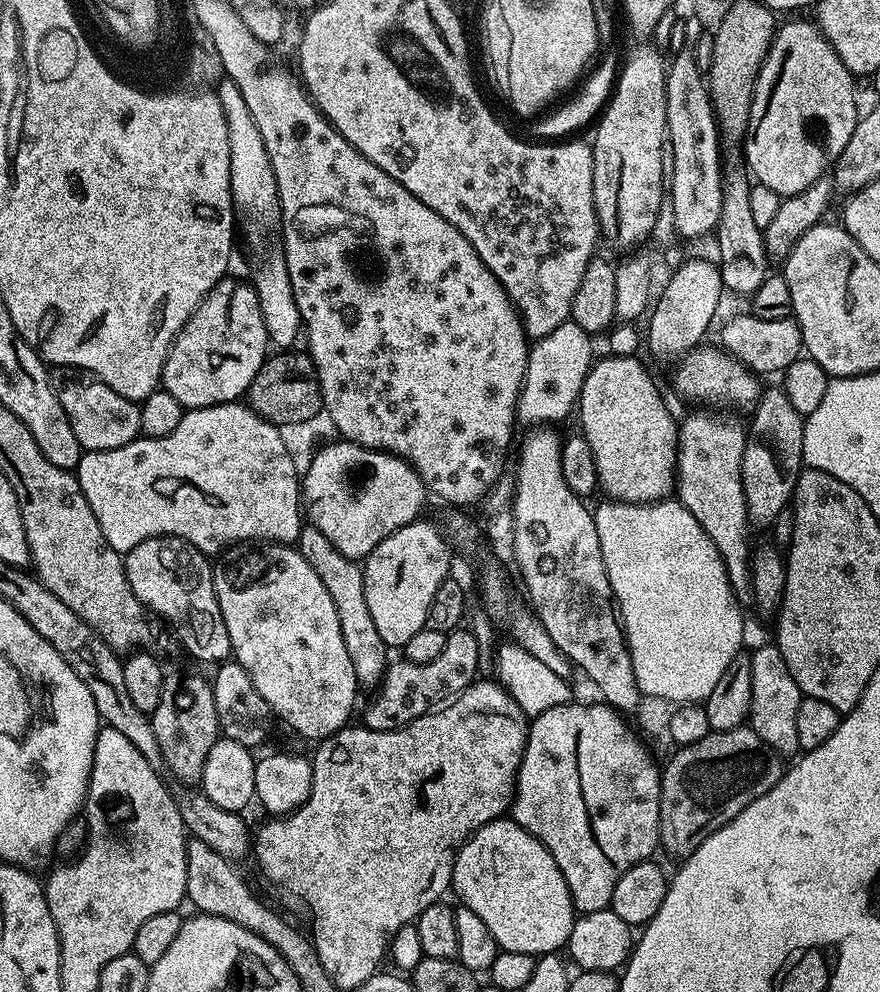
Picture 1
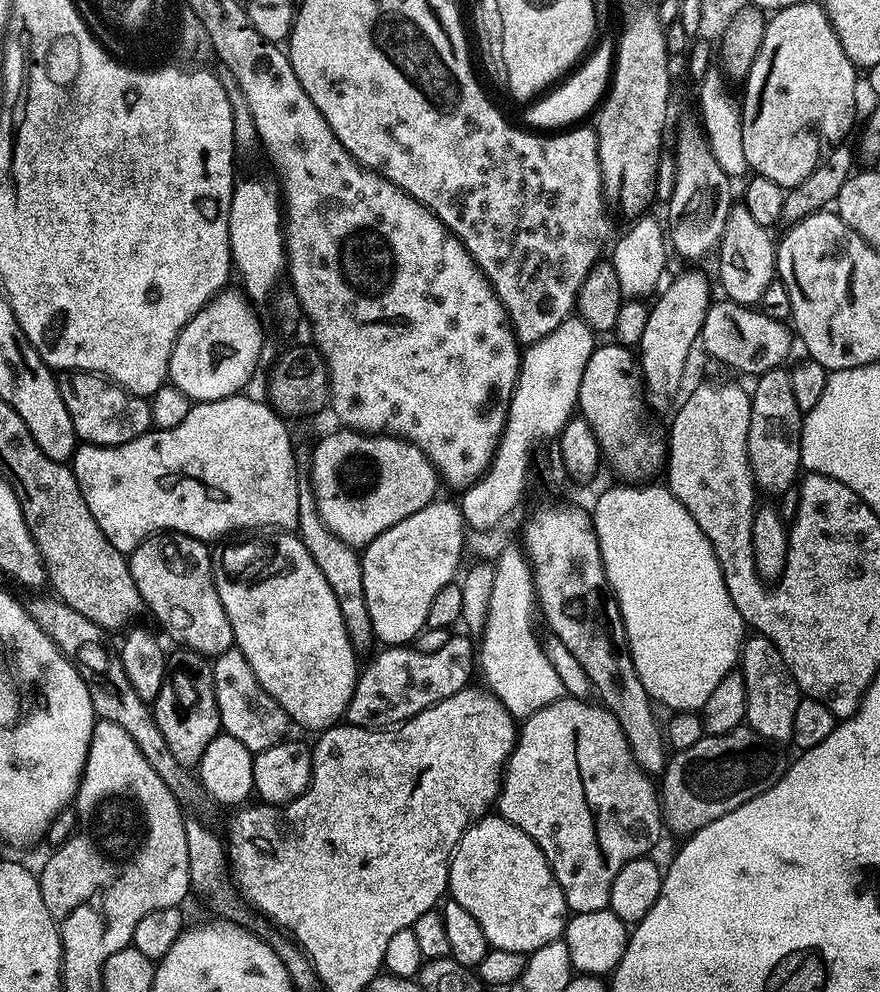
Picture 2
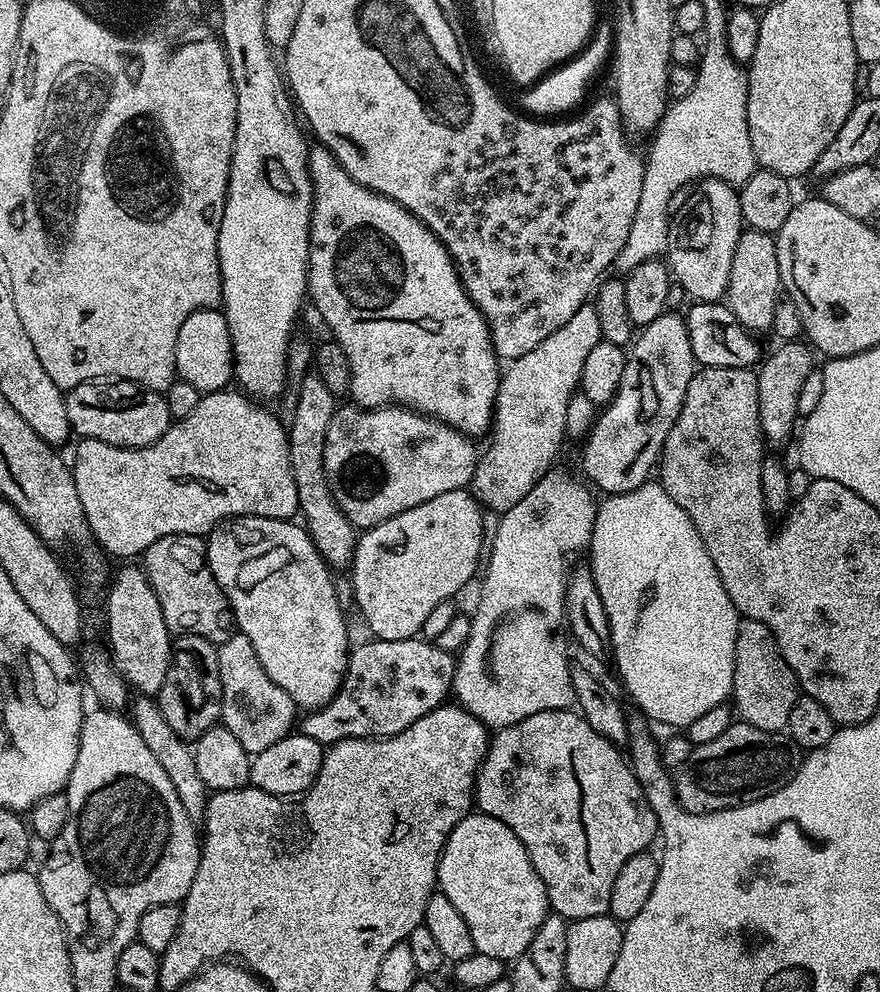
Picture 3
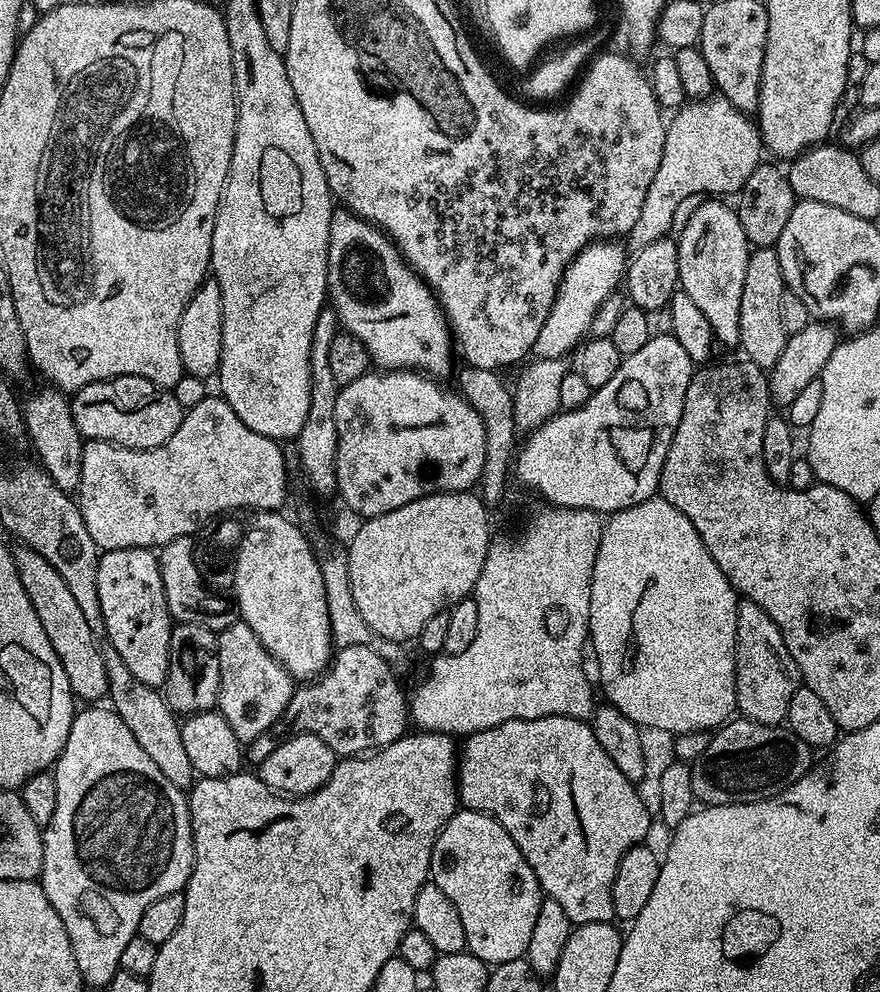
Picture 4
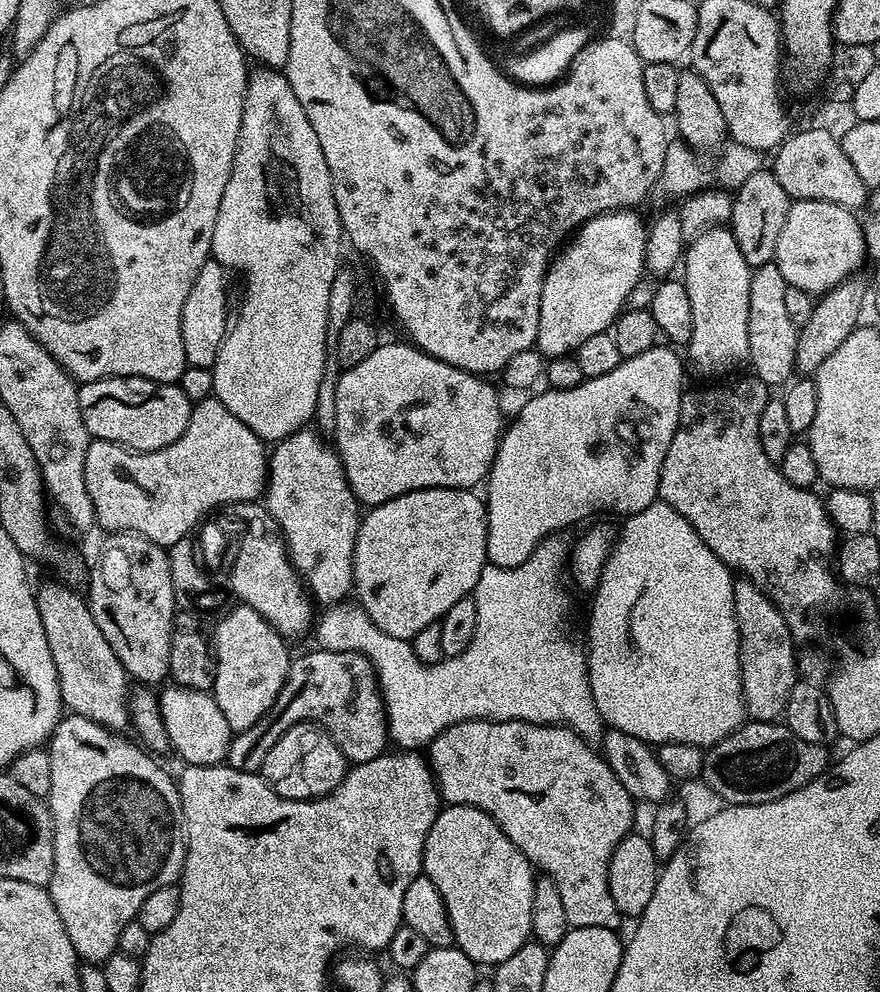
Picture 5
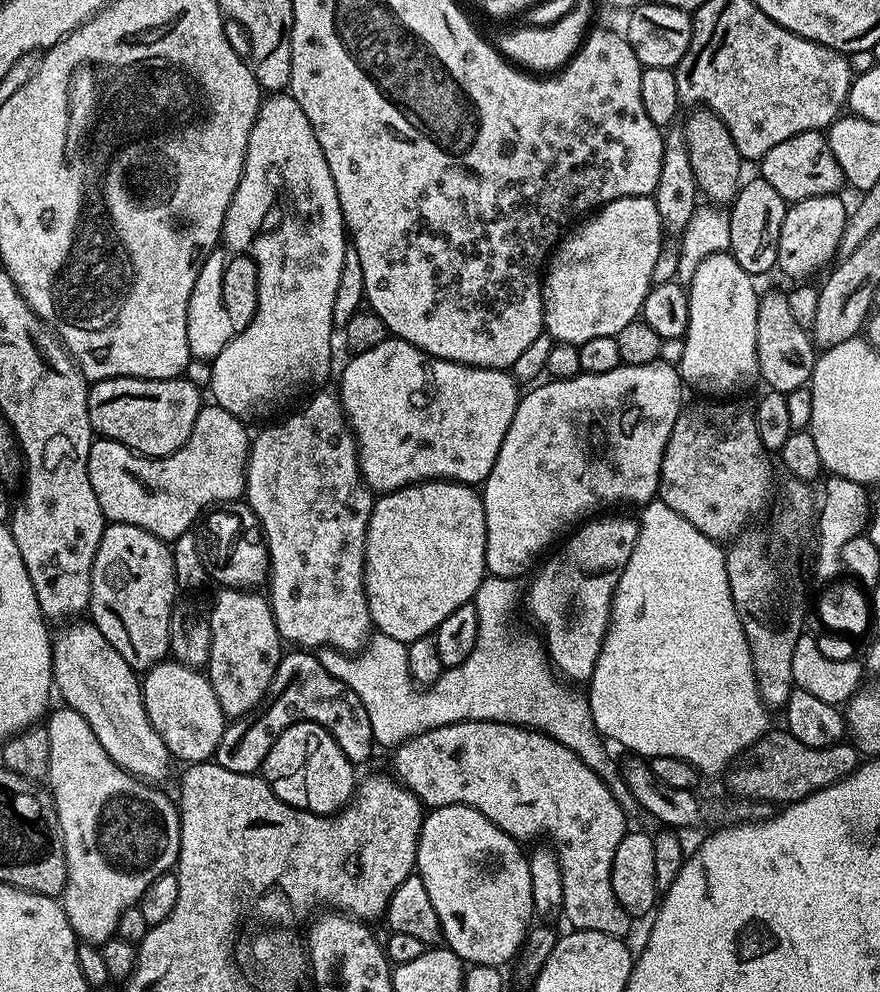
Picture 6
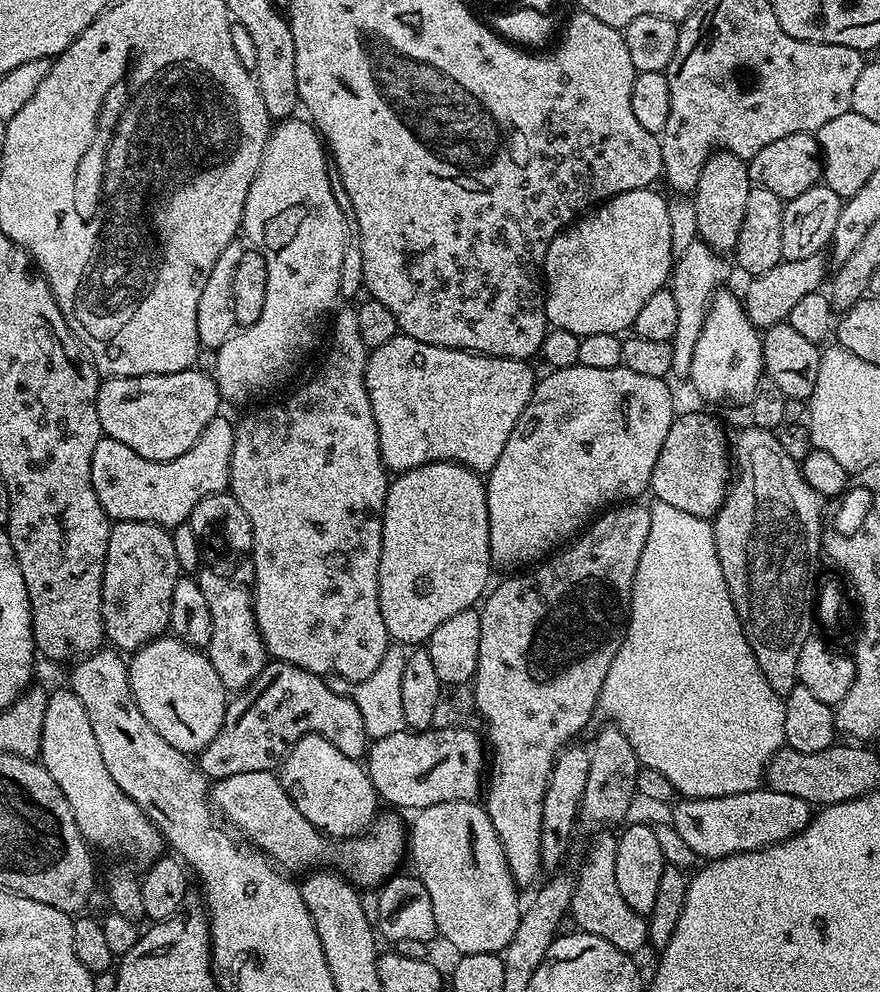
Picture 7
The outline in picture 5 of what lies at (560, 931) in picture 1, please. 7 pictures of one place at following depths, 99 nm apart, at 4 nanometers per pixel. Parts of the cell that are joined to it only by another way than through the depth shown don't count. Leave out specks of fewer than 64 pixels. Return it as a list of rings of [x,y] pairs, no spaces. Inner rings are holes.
[[[461,804],[441,807],[434,826],[430,826],[430,834],[426,834],[422,872],[438,886],[438,894],[442,894],[455,947],[461,948],[477,965],[500,965],[530,940],[537,881],[532,863],[482,810]]]

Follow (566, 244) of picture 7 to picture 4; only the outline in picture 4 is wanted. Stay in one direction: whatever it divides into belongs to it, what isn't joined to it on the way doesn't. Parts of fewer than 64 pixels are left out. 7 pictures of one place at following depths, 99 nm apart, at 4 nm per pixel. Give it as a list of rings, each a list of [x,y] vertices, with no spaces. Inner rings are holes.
[[[593,242],[584,247],[568,263],[568,268],[560,279],[554,306],[550,306],[550,314],[546,322],[542,322],[542,330],[538,330],[538,338],[534,338],[531,355],[537,360],[567,357],[567,352],[572,347],[575,349],[589,335],[602,302],[621,287],[625,276],[626,248],[623,243]]]

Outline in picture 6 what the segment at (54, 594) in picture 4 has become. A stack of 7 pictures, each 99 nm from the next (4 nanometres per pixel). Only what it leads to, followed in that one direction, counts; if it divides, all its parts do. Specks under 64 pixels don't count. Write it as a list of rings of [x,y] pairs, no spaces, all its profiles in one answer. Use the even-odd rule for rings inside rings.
[[[75,624],[68,626],[73,628],[66,629],[60,637],[57,635],[52,646],[52,683],[55,691],[58,696],[60,692],[61,698],[64,699],[61,701],[67,707],[73,708],[78,714],[82,714],[82,718],[86,718],[94,738],[102,742],[102,750],[106,750],[106,754],[110,754],[112,761],[122,770],[145,782],[166,779],[168,771],[171,770],[172,764],[174,765],[174,757],[146,714],[142,680],[137,669],[132,668],[130,662],[126,662],[126,658],[122,658],[122,654],[118,654],[118,650],[110,646],[110,642],[106,642],[106,638],[102,638],[95,624]]]

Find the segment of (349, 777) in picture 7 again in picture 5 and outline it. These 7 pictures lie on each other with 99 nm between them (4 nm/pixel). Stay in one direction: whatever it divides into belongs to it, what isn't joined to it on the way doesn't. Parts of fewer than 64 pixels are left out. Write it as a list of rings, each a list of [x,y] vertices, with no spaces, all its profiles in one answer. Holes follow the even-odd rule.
[[[295,724],[282,734],[282,738],[278,738],[278,742],[274,742],[274,746],[270,746],[262,775],[279,796],[288,800],[319,800],[322,796],[329,796],[342,783],[349,767],[342,750],[324,733],[323,728],[315,724]]]

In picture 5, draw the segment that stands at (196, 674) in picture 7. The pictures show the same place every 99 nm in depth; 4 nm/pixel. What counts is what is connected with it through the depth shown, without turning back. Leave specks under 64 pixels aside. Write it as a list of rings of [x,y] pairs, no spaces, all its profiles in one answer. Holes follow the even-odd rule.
[[[165,687],[165,692],[159,693],[162,722],[166,722],[166,734],[171,751],[176,751],[184,759],[185,765],[224,764],[234,733],[226,722],[226,717],[222,715],[222,710],[218,710],[216,699],[209,693],[199,692],[193,688],[171,687]]]

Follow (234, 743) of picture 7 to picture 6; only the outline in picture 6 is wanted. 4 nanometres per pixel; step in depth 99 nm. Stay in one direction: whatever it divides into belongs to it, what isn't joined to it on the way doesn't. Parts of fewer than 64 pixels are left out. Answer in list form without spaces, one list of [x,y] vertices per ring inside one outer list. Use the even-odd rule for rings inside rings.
[[[308,650],[288,651],[281,655],[278,670],[274,670],[274,678],[270,682],[263,700],[247,717],[248,725],[241,732],[239,726],[236,725],[239,723],[236,722],[229,723],[225,727],[222,742],[218,742],[216,747],[214,763],[238,774],[259,773],[263,769],[266,754],[270,754],[270,746],[274,746],[274,742],[280,737],[282,730],[286,730],[298,722],[314,722],[318,726],[322,726],[338,742],[338,746],[346,754],[346,758],[351,764],[361,766],[360,764],[366,763],[372,756],[374,741],[370,730],[370,718],[366,718],[366,706],[362,706],[358,694],[354,694],[354,690],[347,688],[342,681],[332,679],[332,675],[322,666],[319,655]]]

